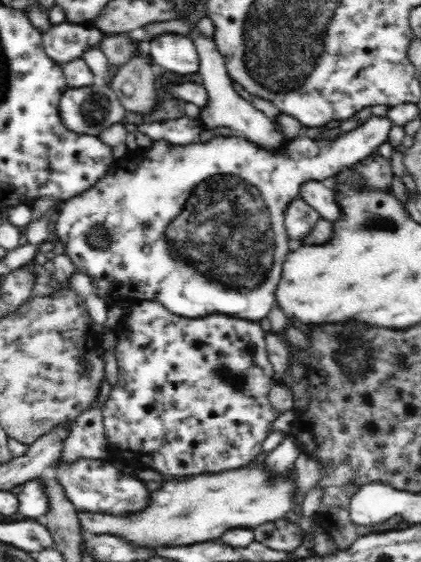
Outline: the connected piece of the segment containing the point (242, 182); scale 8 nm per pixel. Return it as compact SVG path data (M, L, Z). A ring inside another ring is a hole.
M372 115L363 124L359 124L354 129L339 134L337 138L317 138L313 133L308 137L296 137L289 140L289 144L281 150L281 152L268 152L268 149L260 148L254 142L248 141L246 138L235 138L232 134L229 137L214 137L208 142L204 143L191 143L188 145L172 145L167 144L167 141L159 139L153 144L153 148L149 148L147 154L131 154L129 158L125 156L125 160L115 160L113 168L108 170L99 182L96 182L95 186L88 188L80 195L75 195L73 198L64 200L56 204L57 216L55 217L56 226L53 238L63 244L62 250L65 254L69 255L71 261L78 270L82 270L88 277L92 279L93 285L96 287L96 293L105 299L105 301L111 302L112 305L118 303L127 302L135 304L141 301L156 301L163 304L167 310L172 314L179 317L186 318L199 318L199 316L207 316L207 314L231 314L233 317L246 319L247 321L259 322L263 318L268 317L270 311L276 306L276 295L282 268L281 264L285 262L286 256L291 252L289 251L289 239L288 232L285 228L284 214L286 213L287 206L295 198L299 197L301 193L301 186L303 182L307 182L313 179L319 179L321 181L329 181L331 176L341 172L344 168L351 167L354 163L361 162L366 159L368 155L375 153L379 146L384 142L388 142L387 136L389 136L389 130L391 130L393 123L390 118L377 117ZM95 226L103 226L109 234L111 240L110 246L107 249L95 249L87 243L87 232Z

